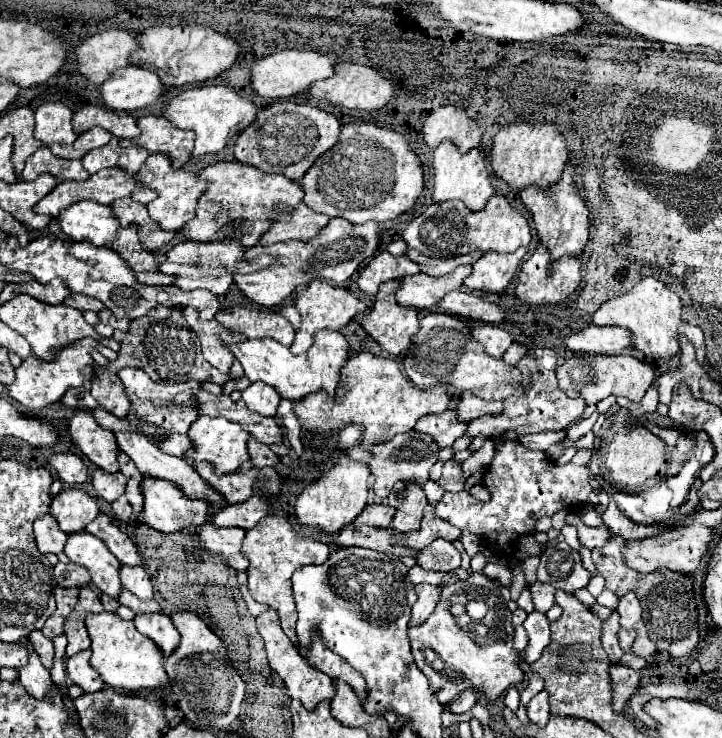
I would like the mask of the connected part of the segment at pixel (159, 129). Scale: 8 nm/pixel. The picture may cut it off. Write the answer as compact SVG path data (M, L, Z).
M156 115L138 119L138 127L142 131L140 137L136 137L134 141L122 139L120 141L122 147L140 145L150 153L166 153L170 155L174 167L182 167L190 159L196 137L192 131L176 129L166 117L156 117Z

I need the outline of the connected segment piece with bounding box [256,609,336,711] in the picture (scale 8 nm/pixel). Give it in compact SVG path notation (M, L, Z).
M268 609L268 611L260 613L256 617L256 627L258 627L258 633L264 639L266 653L268 653L268 663L282 677L282 681L284 681L284 685L286 685L286 689L288 689L288 693L290 693L292 699L298 699L308 711L312 711L320 701L330 701L336 695L336 689L334 689L332 679L328 675L324 675L322 671L316 671L312 665L308 665L300 657L296 645L282 631L280 621L278 621L278 613L274 609Z

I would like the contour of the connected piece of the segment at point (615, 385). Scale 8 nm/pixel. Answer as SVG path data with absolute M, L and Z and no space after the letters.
M578 353L572 359L566 359L556 369L556 379L560 389L566 393L574 393L586 401L586 405L596 405L600 399L608 395L624 395L630 401L640 401L654 381L654 367L642 359L632 355L594 355L594 353Z

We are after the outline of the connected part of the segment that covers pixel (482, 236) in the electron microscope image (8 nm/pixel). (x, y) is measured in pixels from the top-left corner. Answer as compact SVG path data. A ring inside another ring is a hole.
M498 193L490 197L482 211L470 211L460 201L434 203L402 231L402 239L408 243L408 247L418 249L420 253L428 253L432 257L452 257L474 249L484 253L514 253L518 247L530 243L532 231L528 219L516 207L512 207L508 197Z

